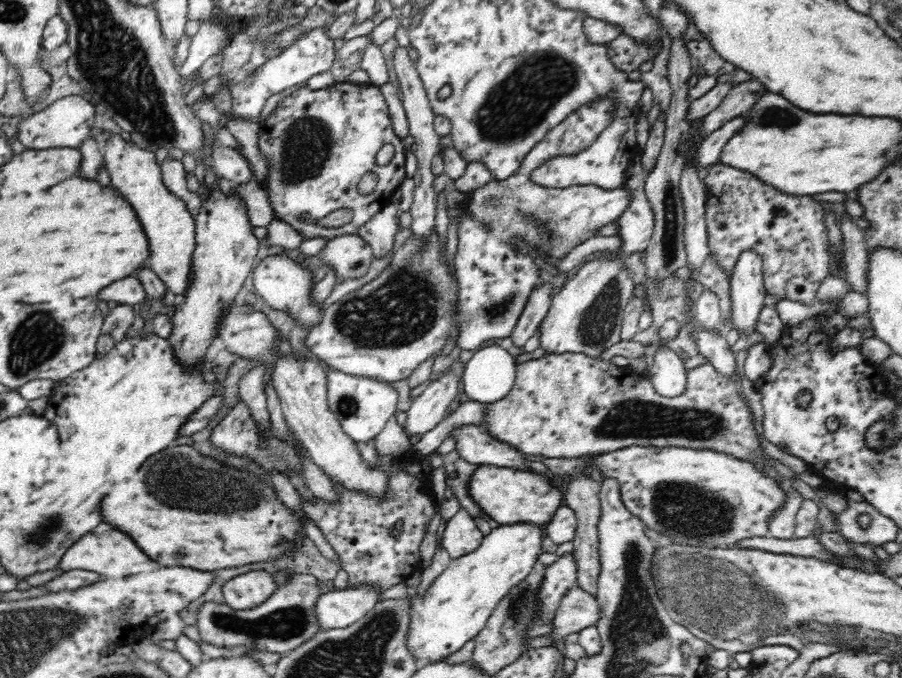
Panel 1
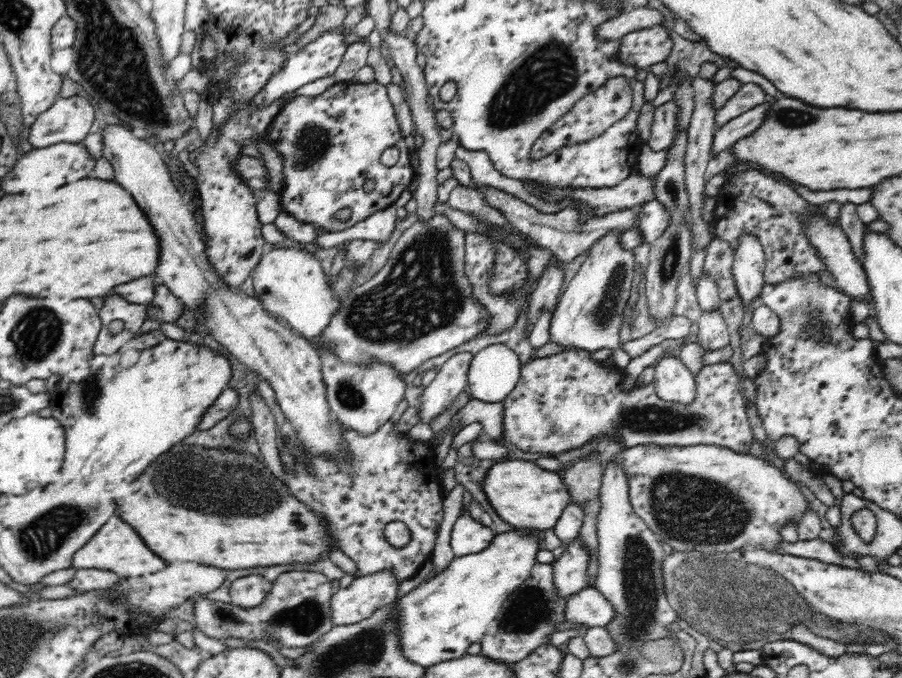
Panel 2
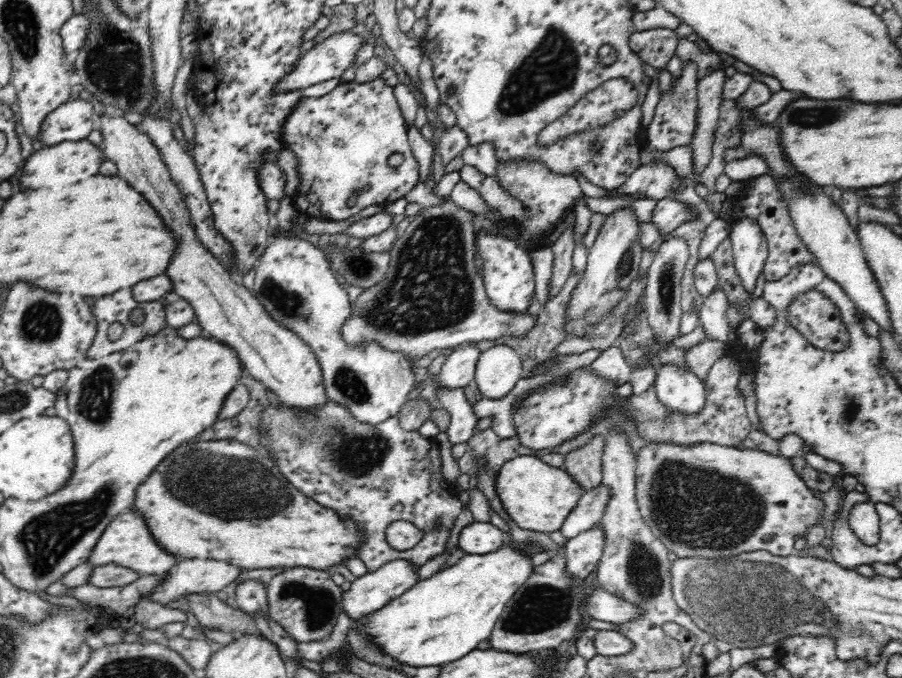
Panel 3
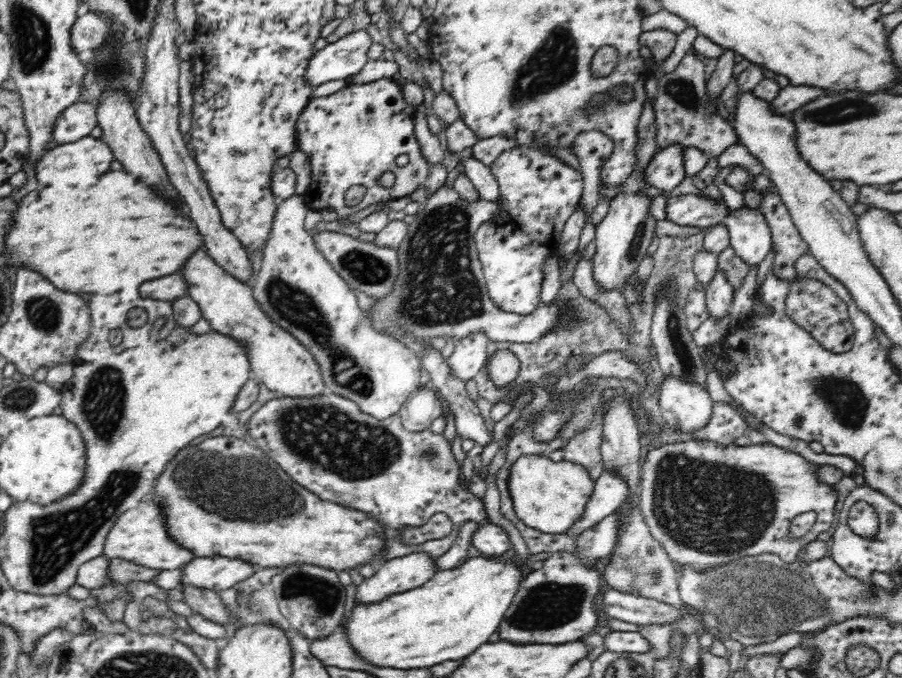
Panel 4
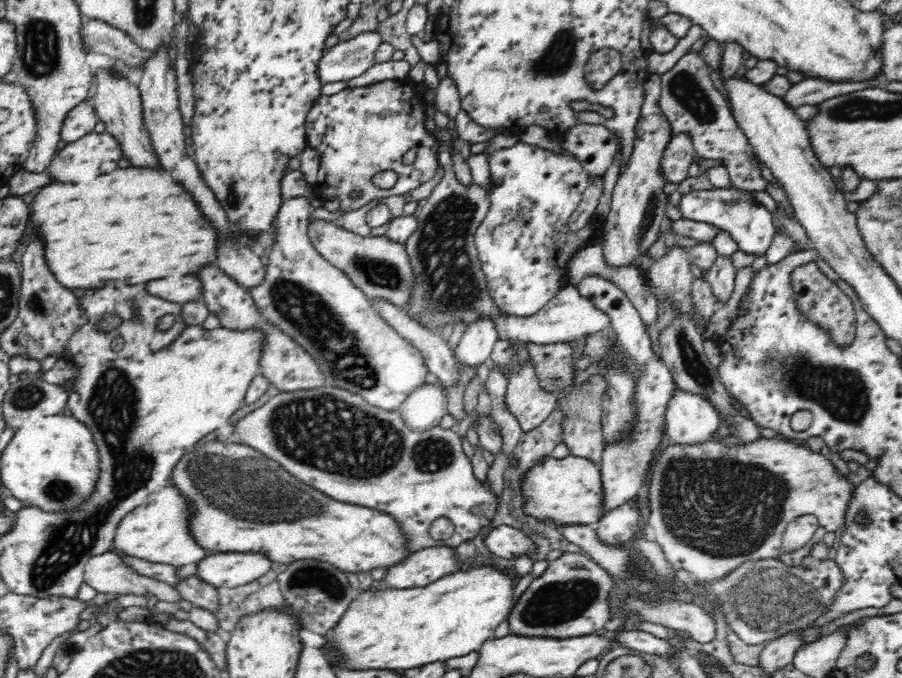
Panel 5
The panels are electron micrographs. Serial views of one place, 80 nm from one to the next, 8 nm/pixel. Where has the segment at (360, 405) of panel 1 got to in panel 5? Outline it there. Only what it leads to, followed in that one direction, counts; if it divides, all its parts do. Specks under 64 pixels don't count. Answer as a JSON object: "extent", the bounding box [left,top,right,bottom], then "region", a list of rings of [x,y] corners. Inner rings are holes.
{"extent":[251,196,429,411],"region":[[[296,196],[296,198],[289,198],[282,202],[276,218],[273,224],[274,238],[272,238],[272,244],[268,246],[269,252],[266,257],[267,263],[264,266],[264,278],[262,283],[251,289],[251,295],[258,307],[258,310],[262,313],[262,316],[270,323],[276,325],[282,332],[290,335],[306,352],[309,352],[314,360],[318,363],[320,370],[325,378],[325,384],[327,386],[338,387],[344,389],[352,394],[358,395],[360,398],[366,400],[366,403],[378,408],[384,409],[384,411],[396,411],[399,406],[406,400],[409,394],[412,394],[416,388],[422,386],[425,382],[429,381],[428,369],[424,365],[424,357],[422,353],[414,346],[410,341],[402,338],[396,330],[394,330],[383,319],[381,314],[374,303],[368,303],[368,296],[362,293],[346,276],[346,273],[342,273],[342,269],[337,269],[334,265],[330,264],[315,248],[312,244],[311,238],[308,234],[308,216],[313,210],[313,206],[308,198],[305,196]]]}

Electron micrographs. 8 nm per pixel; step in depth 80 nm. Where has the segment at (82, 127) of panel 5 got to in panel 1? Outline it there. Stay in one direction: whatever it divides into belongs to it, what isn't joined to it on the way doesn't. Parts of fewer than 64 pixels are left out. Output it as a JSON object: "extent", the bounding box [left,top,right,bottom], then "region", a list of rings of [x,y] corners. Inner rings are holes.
{"extent":[16,95,94,150],"region":[[[76,95],[55,100],[40,112],[23,117],[17,124],[16,136],[25,150],[50,148],[76,148],[90,137],[94,120],[94,106],[84,97]]]}

